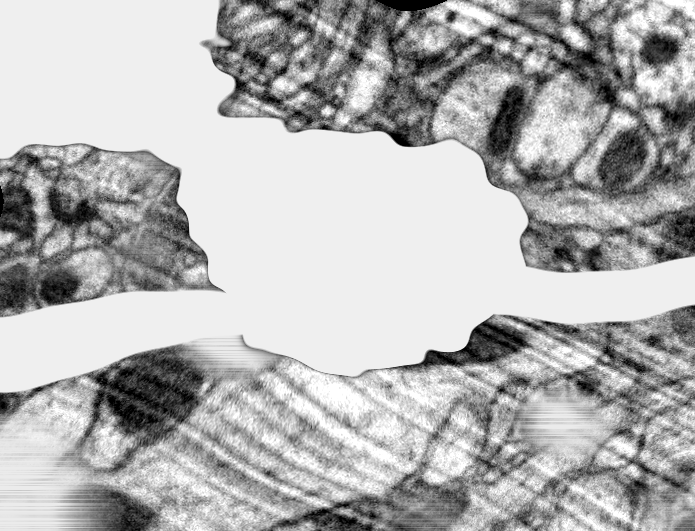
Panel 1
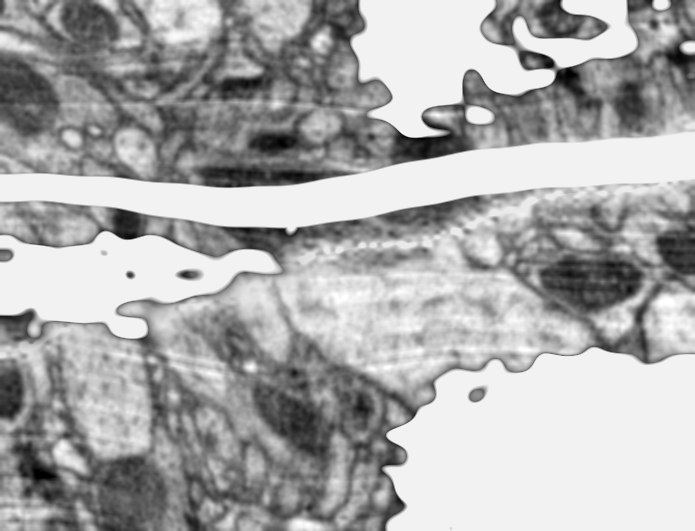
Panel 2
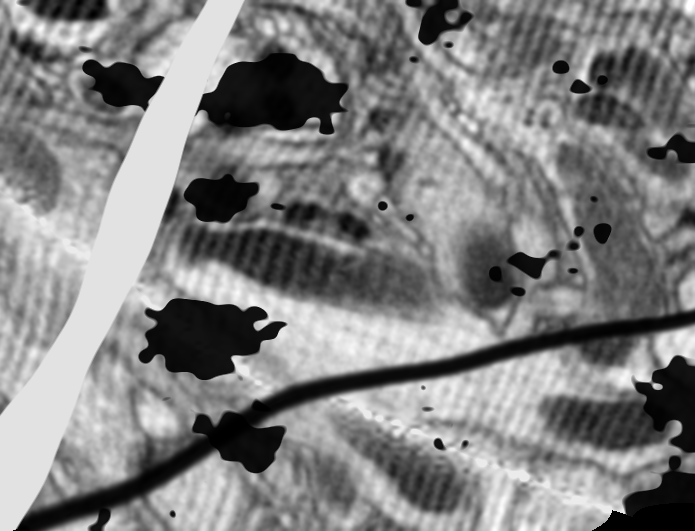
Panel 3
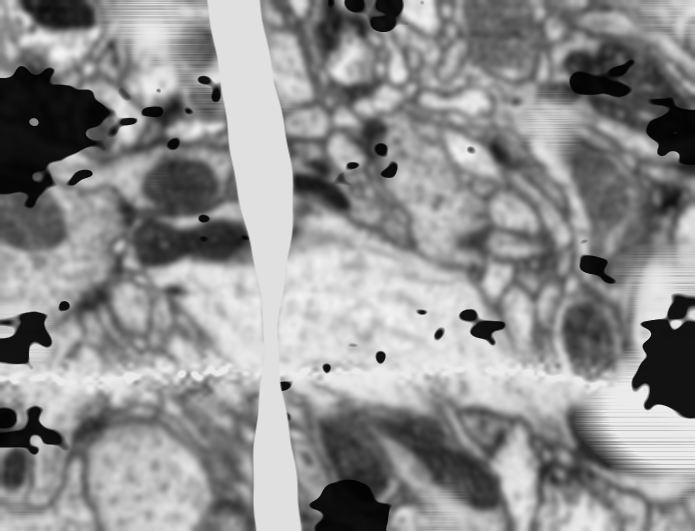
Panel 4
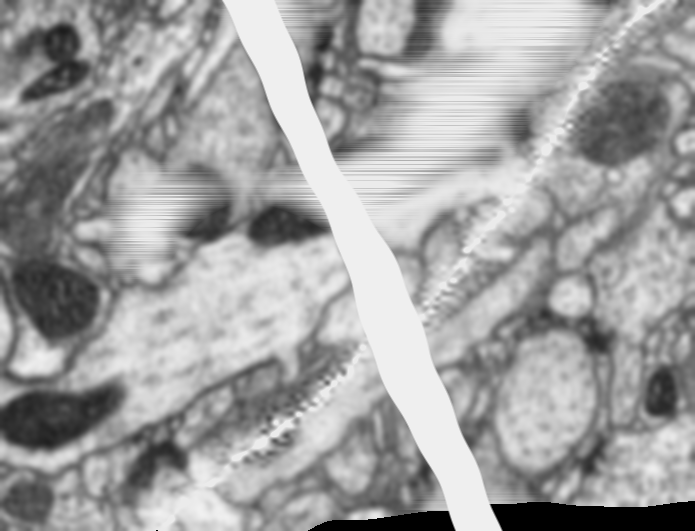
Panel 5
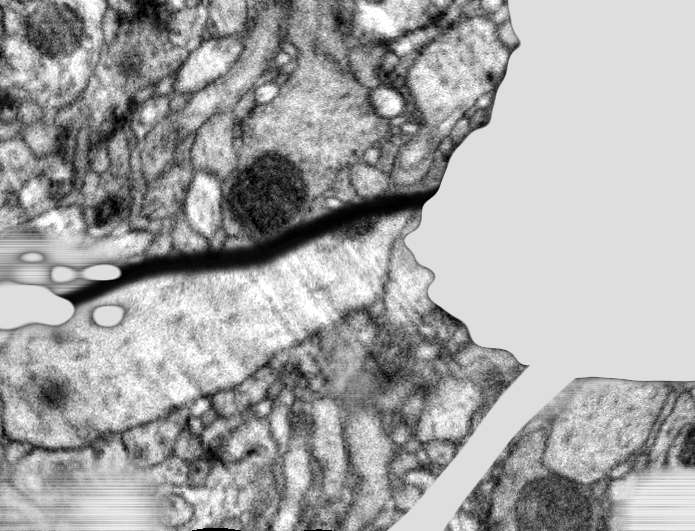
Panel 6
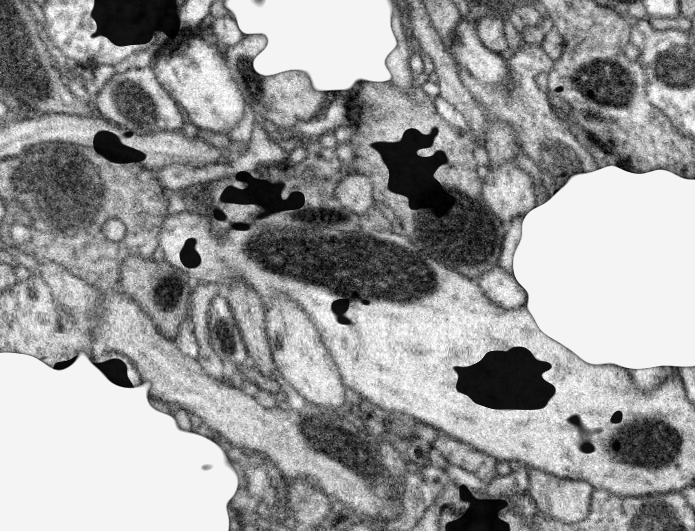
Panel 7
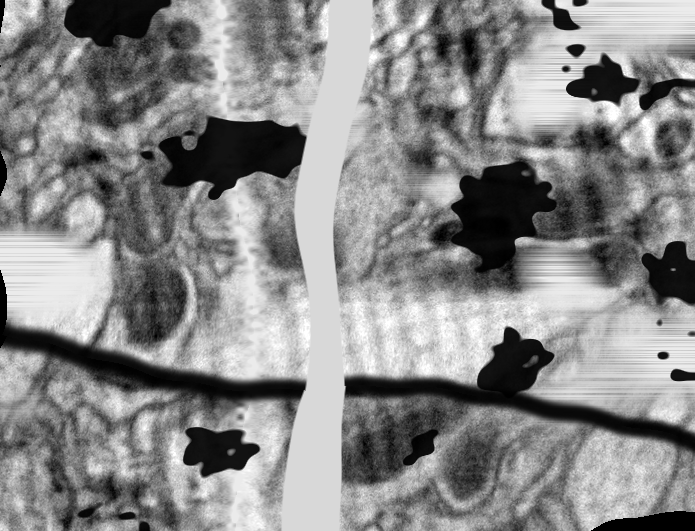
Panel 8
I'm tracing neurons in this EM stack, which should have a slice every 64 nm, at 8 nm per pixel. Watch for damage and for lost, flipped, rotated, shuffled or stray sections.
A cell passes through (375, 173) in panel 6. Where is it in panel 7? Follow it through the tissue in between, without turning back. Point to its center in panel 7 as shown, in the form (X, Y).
(357, 192)

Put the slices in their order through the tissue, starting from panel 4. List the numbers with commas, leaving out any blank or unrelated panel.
4, 8, 3, 5, 1, 7, 2, 6

